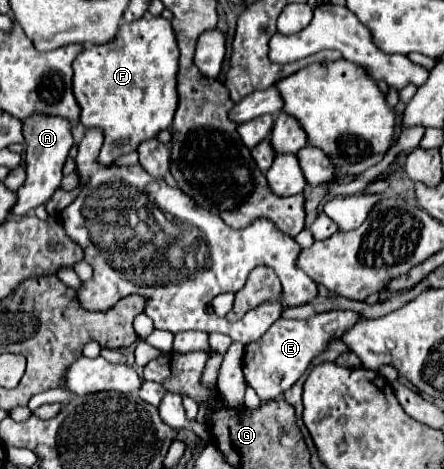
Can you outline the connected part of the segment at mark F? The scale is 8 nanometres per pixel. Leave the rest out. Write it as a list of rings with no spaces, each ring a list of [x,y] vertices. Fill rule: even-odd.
[[[161,16],[125,22],[111,42],[85,48],[77,56],[73,94],[81,106],[81,124],[85,128],[99,126],[105,132],[99,164],[109,166],[115,158],[137,150],[141,142],[171,126],[177,110],[177,60],[175,32],[171,22]]]

